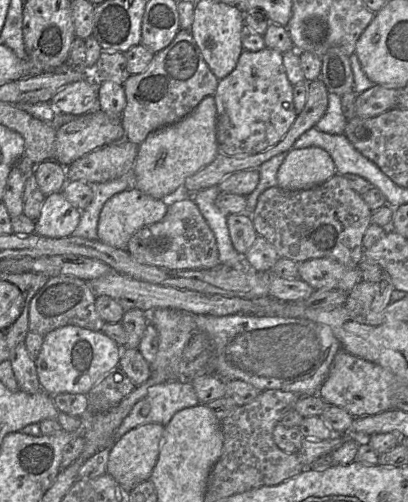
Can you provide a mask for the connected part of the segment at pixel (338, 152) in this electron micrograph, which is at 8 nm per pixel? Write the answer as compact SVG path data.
M314 126L297 139L292 148L302 149L307 147L324 149L332 158L338 174L358 175L384 194L384 190L379 186L382 183L380 178L384 179L380 174L383 172L375 163L356 150L344 134L328 134L319 131Z

